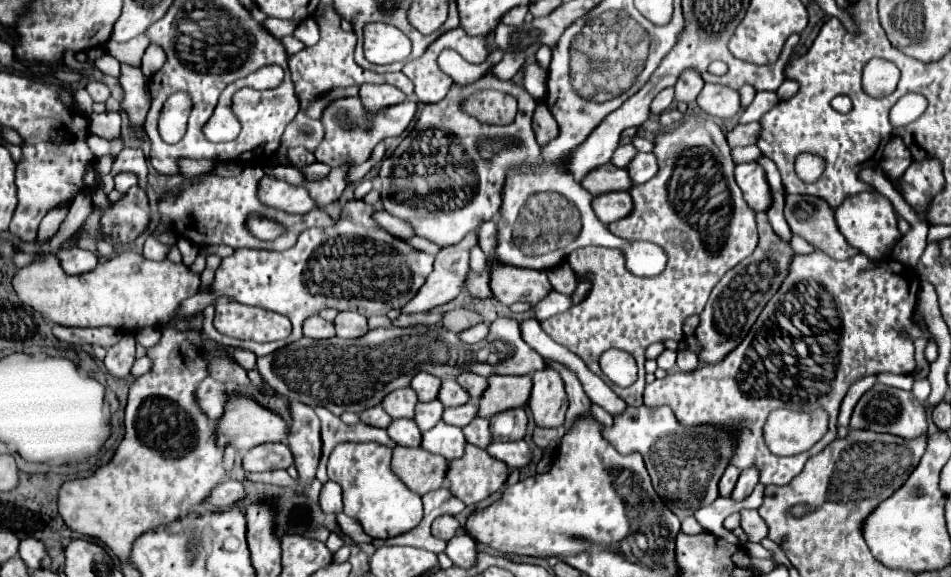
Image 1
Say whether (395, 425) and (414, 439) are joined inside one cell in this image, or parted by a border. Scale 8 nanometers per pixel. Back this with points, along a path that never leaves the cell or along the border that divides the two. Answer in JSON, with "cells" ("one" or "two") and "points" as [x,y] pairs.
{"cells":"one","points":[[403,435]]}

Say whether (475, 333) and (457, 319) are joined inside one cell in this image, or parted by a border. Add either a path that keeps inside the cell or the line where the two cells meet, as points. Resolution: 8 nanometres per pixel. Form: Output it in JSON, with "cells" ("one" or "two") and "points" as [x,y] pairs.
{"cells":"two","points":[[458,335],[460,332],[463,332],[464,330],[467,330],[468,328],[475,326],[476,324],[483,323]]}

